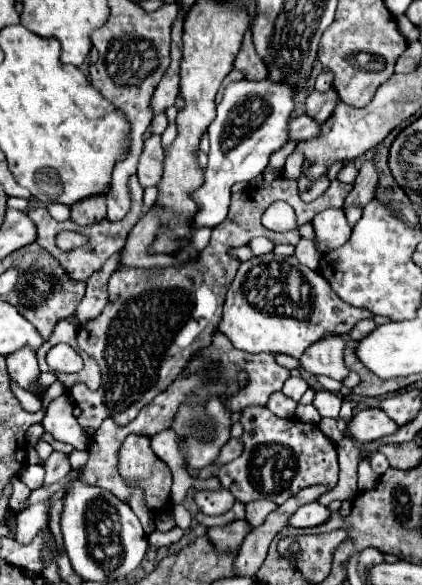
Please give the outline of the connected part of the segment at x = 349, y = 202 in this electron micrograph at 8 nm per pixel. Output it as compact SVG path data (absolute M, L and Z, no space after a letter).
M366 161L360 171L358 171L358 177L354 181L354 187L352 191L348 193L348 197L344 199L344 205L342 209L346 211L348 207L364 207L368 205L372 199L374 199L374 189L376 189L376 183L378 183L378 173L374 171L374 165L372 161Z

